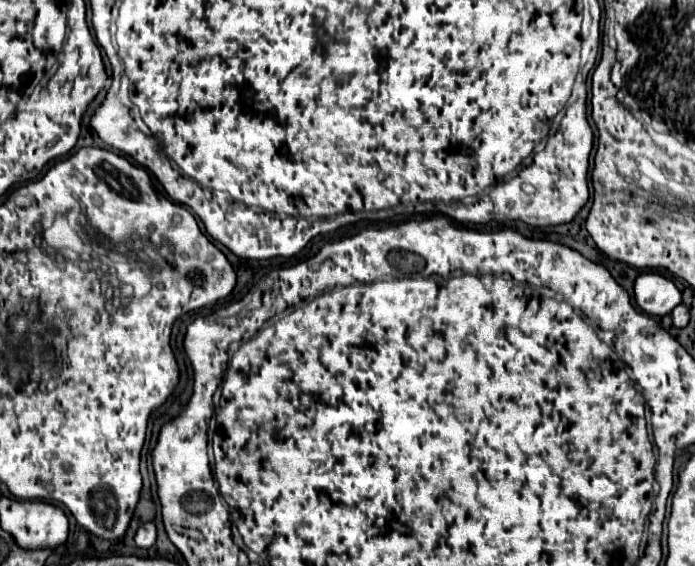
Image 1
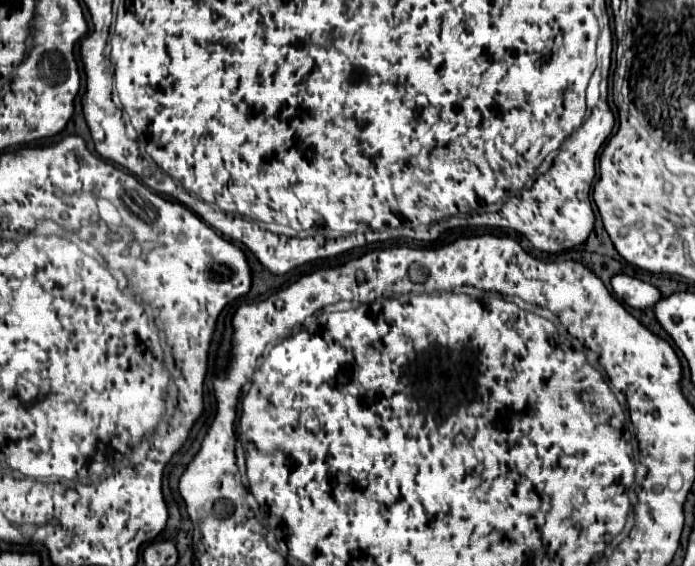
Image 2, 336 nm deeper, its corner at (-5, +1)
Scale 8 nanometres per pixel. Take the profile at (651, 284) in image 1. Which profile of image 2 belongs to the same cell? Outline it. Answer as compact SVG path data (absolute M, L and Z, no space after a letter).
M615 275L611 279L611 285L615 295L633 309L645 311L655 307L657 301L661 301L661 291L655 285L645 283L641 279L633 279L629 275Z

